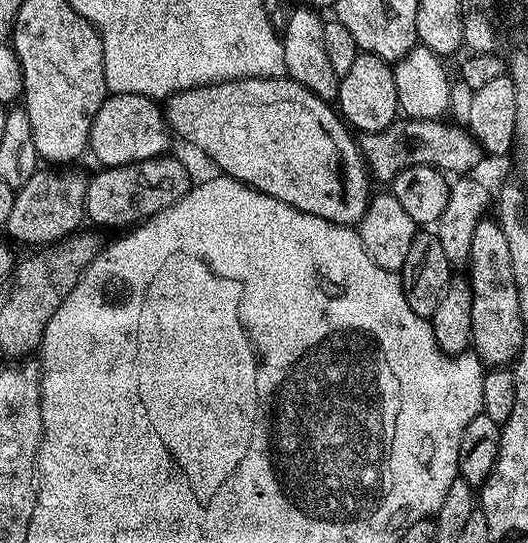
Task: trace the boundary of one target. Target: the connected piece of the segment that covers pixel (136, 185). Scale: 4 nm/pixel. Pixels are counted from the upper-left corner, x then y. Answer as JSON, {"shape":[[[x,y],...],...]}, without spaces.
{"shape":[[[173,155],[151,157],[145,161],[135,161],[129,165],[110,165],[101,168],[101,173],[88,177],[86,191],[87,220],[108,229],[135,227],[149,217],[157,217],[166,207],[178,203],[194,184],[188,169]]]}

